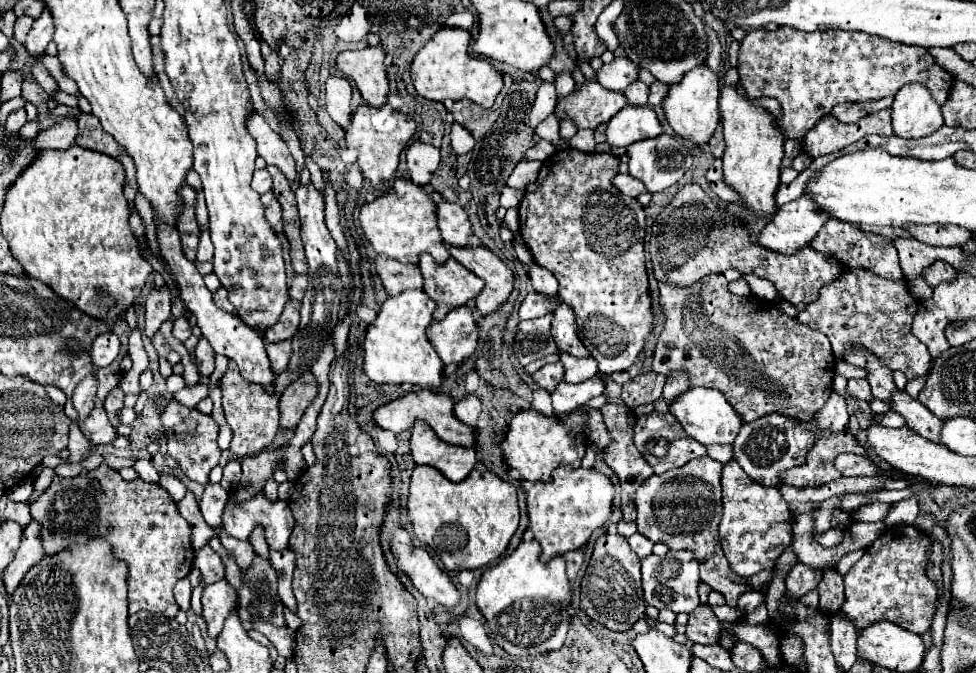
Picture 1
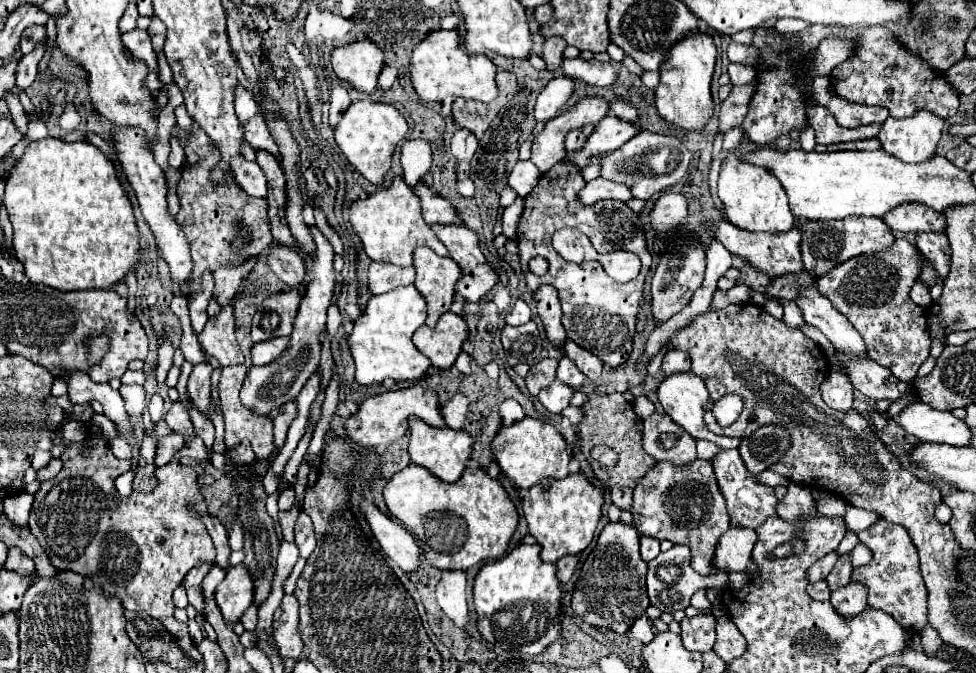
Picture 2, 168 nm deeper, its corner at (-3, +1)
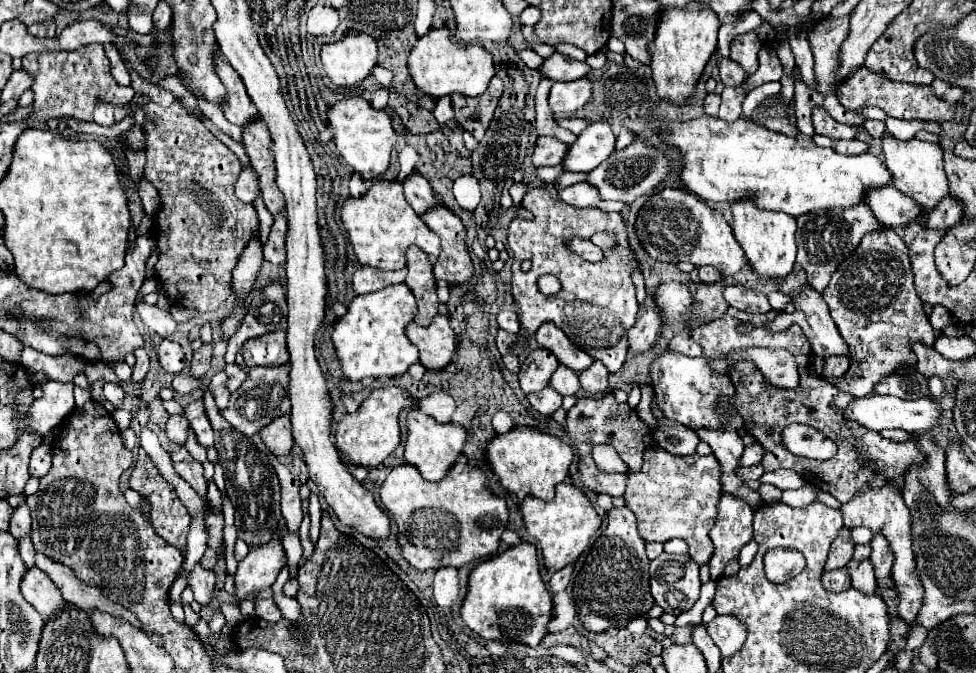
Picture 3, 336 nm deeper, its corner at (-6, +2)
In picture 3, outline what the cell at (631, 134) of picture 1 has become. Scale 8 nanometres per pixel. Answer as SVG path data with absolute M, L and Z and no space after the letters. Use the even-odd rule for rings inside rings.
M598 121L588 125L570 145L562 165L566 171L582 171L590 173L600 165L616 147L616 133L612 131L610 123Z

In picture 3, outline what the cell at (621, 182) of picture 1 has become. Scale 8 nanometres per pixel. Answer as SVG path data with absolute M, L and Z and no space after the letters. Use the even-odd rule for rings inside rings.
M576 183L572 187L566 187L562 191L558 191L558 197L574 207L594 207L596 203L602 201L602 197L598 197L598 189L594 189L594 185L586 185L586 183Z

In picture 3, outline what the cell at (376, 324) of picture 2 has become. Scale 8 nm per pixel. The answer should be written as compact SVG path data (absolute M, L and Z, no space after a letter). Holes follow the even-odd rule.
M406 283L390 285L370 295L356 295L348 305L348 313L334 325L332 341L342 363L342 371L350 381L362 381L368 377L396 377L418 363L418 349L406 337L406 327L412 323L418 311L414 293Z

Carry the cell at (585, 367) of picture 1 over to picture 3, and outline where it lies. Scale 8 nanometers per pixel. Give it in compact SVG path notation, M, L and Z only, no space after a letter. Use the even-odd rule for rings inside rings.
M560 365L550 379L550 387L554 387L560 395L576 395L580 391L578 375L572 369L564 369Z

